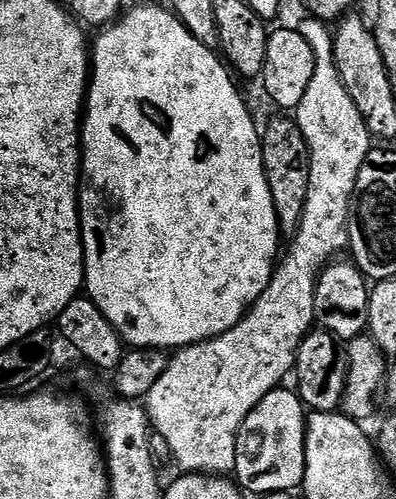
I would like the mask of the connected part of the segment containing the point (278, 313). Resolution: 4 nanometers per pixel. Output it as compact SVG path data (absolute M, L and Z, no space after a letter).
M305 17L296 23L296 29L308 45L312 45L314 72L312 82L304 93L304 101L296 108L296 118L300 125L300 133L304 133L304 141L308 141L310 150L310 172L308 173L308 201L304 201L304 217L300 221L298 231L289 240L290 248L285 248L280 262L275 266L274 276L270 278L268 289L260 293L246 316L228 333L220 333L215 339L205 339L187 347L177 348L169 356L164 373L160 373L160 381L152 385L152 389L144 396L146 414L150 416L151 428L166 442L168 450L174 454L176 462L186 473L201 473L203 475L229 476L236 465L236 441L240 425L264 401L269 391L275 390L286 374L295 370L298 362L298 346L304 337L315 326L314 302L318 277L323 267L337 260L341 251L350 246L350 202L356 189L356 177L360 177L360 169L372 149L372 136L364 125L364 117L360 117L360 109L356 109L356 101L348 97L348 89L344 89L344 81L336 69L336 53L334 52L334 31L323 20Z

